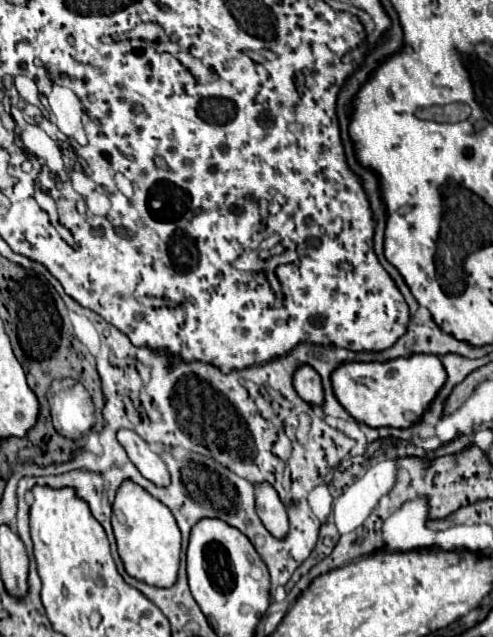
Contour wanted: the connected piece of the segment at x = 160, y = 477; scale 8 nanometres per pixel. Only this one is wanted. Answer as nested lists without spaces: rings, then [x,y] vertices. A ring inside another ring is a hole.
[[[123,429],[123,431],[117,433],[117,439],[123,445],[123,449],[127,451],[129,459],[133,461],[133,465],[139,469],[139,473],[145,479],[153,481],[157,487],[169,485],[171,477],[169,477],[165,461],[157,453],[153,453],[151,447],[139,435],[135,435],[133,431]]]

